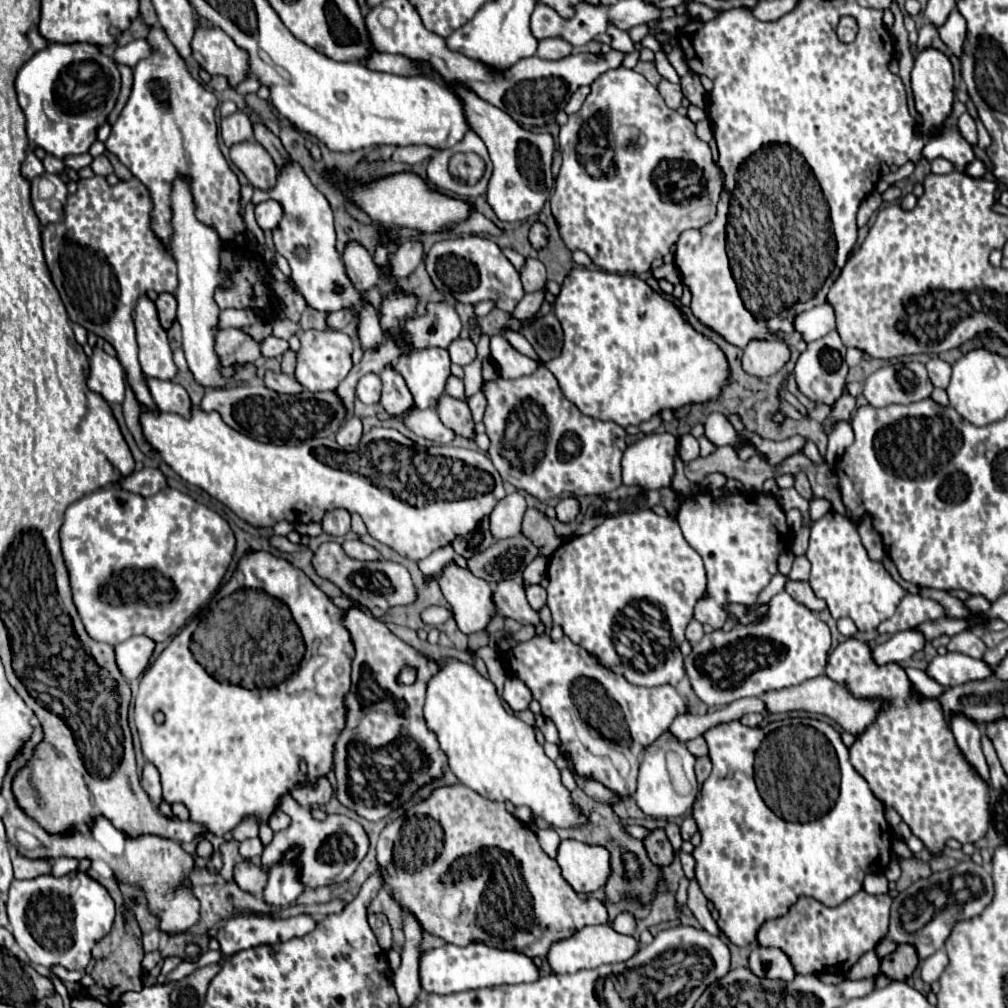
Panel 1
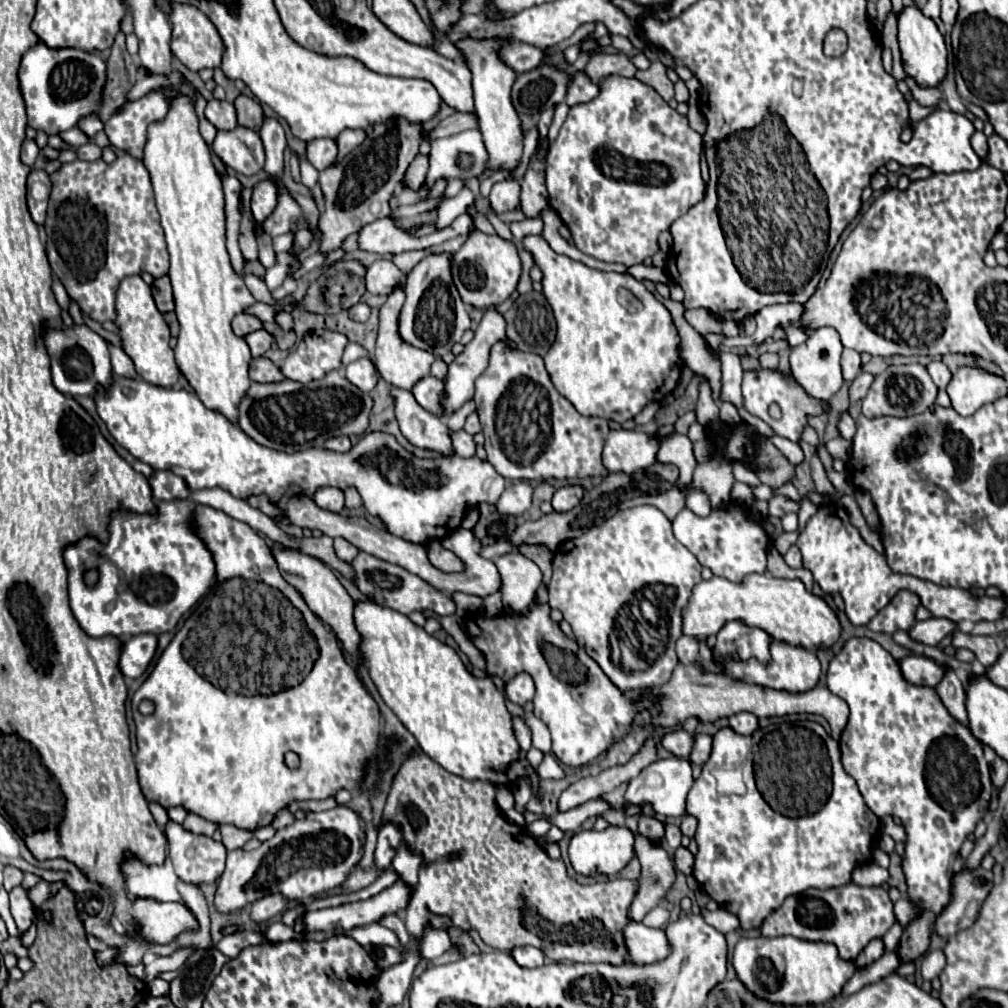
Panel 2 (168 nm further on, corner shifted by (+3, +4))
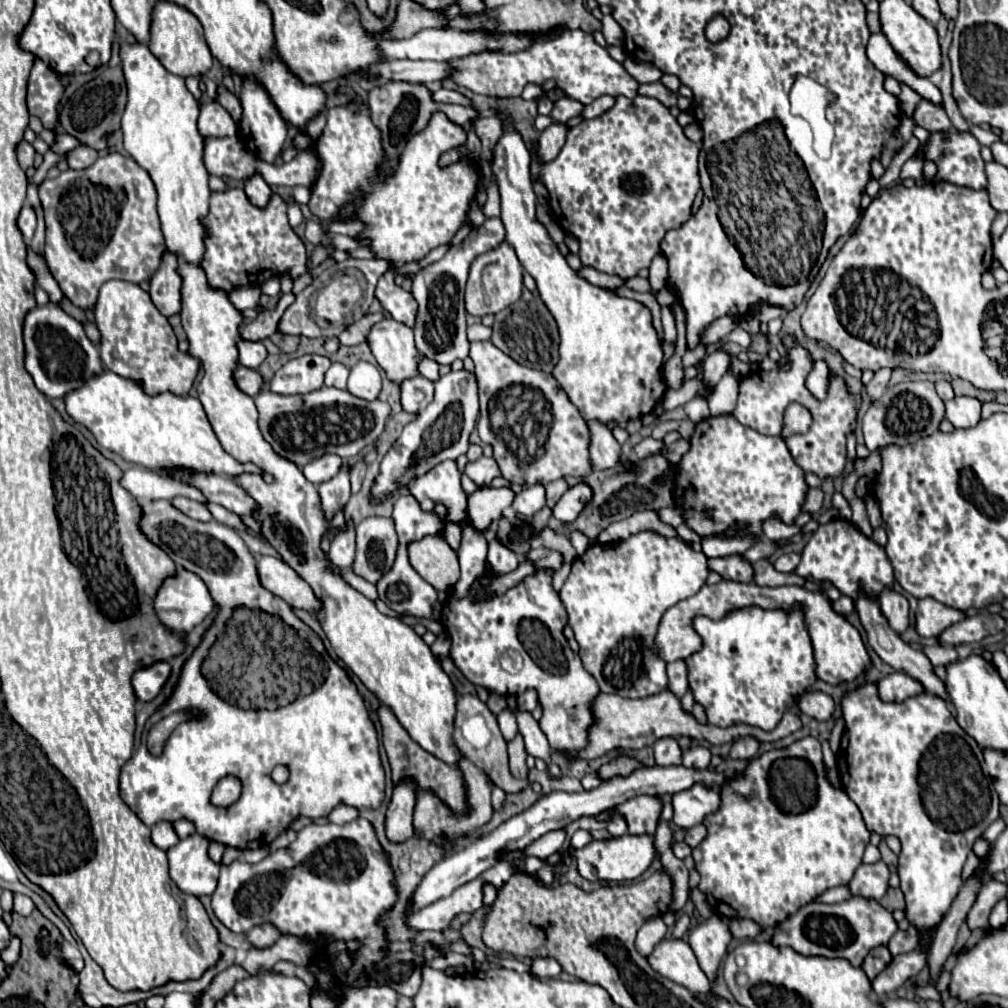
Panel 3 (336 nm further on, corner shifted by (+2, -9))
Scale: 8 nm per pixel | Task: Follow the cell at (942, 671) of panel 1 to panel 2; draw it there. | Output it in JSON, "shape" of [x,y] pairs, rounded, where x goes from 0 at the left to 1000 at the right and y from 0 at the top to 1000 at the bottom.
{"shape":[[[903,650],[897,656],[893,656],[893,664],[899,676],[905,680],[919,680],[919,682],[929,682],[931,676],[935,676],[935,668],[938,668],[940,660],[929,658],[923,652],[911,652]]]}

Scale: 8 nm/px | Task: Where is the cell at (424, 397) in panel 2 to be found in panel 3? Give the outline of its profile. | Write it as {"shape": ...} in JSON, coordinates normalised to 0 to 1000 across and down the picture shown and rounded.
{"shape":[[[414,371],[396,381],[398,385],[398,403],[406,411],[416,411],[430,397],[430,379]]]}

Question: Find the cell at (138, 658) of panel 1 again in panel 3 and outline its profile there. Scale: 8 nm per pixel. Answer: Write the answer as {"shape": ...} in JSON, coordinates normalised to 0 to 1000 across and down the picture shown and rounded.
{"shape":[[[156,657],[150,663],[136,665],[132,669],[132,683],[136,692],[140,696],[150,696],[160,687],[168,671],[170,671],[170,661],[166,657]]]}

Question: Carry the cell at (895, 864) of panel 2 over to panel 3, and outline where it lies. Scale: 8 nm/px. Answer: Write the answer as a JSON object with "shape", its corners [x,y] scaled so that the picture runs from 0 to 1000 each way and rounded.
{"shape":[[[882,883],[880,885],[880,889],[874,893],[874,897],[876,899],[880,899],[880,903],[888,903],[888,901],[896,901],[896,893],[894,893],[894,887],[892,887],[892,883]]]}

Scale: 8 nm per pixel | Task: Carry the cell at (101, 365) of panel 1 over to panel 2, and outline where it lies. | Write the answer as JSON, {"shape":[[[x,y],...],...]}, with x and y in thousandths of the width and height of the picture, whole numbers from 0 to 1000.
{"shape":[[[73,322],[71,326],[63,324],[60,328],[46,328],[44,330],[46,346],[52,358],[52,376],[58,388],[65,392],[85,392],[93,394],[93,382],[105,382],[109,378],[111,362],[109,362],[109,348],[105,338],[87,326],[85,322]]]}

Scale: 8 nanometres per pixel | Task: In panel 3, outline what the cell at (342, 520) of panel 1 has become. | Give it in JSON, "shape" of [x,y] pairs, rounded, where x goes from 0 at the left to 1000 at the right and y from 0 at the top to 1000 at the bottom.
{"shape":[[[340,460],[332,474],[316,480],[316,492],[320,498],[322,512],[328,514],[336,504],[340,504],[348,492],[348,478],[346,478],[346,460]]]}

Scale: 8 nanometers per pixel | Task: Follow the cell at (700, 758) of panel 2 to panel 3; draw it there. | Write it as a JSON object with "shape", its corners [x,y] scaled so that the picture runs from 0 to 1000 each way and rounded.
{"shape":[[[686,740],[684,744],[678,746],[678,754],[676,754],[680,762],[691,762],[691,764],[703,762],[703,756],[705,756],[705,746],[697,740]]]}

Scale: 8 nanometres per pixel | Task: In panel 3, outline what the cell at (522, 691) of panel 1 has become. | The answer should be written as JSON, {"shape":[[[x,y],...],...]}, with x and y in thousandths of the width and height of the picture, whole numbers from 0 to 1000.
{"shape":[[[523,685],[519,687],[517,690],[513,690],[513,698],[515,698],[515,704],[523,704],[523,706],[529,706],[531,700],[533,700],[535,692],[533,692],[533,685]]]}

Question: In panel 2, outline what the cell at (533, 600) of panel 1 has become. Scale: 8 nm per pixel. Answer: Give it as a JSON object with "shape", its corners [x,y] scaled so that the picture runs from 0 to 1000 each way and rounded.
{"shape":[[[502,549],[492,557],[498,572],[498,598],[502,608],[522,608],[538,580],[536,563],[518,549]]]}

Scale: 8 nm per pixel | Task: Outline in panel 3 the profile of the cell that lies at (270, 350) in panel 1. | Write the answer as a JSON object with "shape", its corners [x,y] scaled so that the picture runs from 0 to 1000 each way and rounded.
{"shape":[[[235,337],[235,349],[237,361],[243,365],[257,365],[257,361],[265,353],[265,347],[259,339],[245,339],[245,337]]]}

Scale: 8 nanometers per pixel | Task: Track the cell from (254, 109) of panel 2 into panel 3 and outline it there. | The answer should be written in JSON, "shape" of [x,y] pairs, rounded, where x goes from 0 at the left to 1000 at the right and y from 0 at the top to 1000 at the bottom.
{"shape":[[[217,85],[215,87],[215,101],[231,115],[233,121],[237,121],[237,117],[239,117],[239,103],[237,103],[237,97],[231,91],[227,91],[223,85]]]}

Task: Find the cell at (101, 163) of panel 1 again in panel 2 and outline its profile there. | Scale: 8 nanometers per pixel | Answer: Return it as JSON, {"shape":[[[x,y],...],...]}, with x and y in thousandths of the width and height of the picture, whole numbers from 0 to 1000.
{"shape":[[[89,140],[89,142],[81,144],[81,146],[77,146],[75,154],[77,154],[77,158],[81,158],[81,160],[97,160],[97,158],[101,156],[101,148],[99,148],[95,142]]]}

